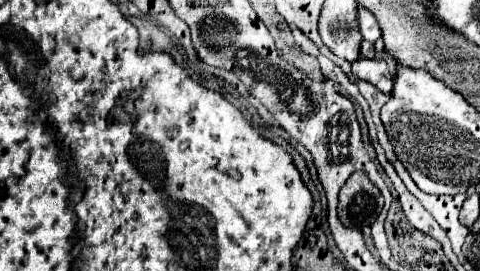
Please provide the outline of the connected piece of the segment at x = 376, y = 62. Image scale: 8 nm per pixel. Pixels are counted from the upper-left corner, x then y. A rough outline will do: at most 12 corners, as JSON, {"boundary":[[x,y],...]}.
{"boundary":[[384,59],[352,63],[358,79],[390,95],[394,81]]}

